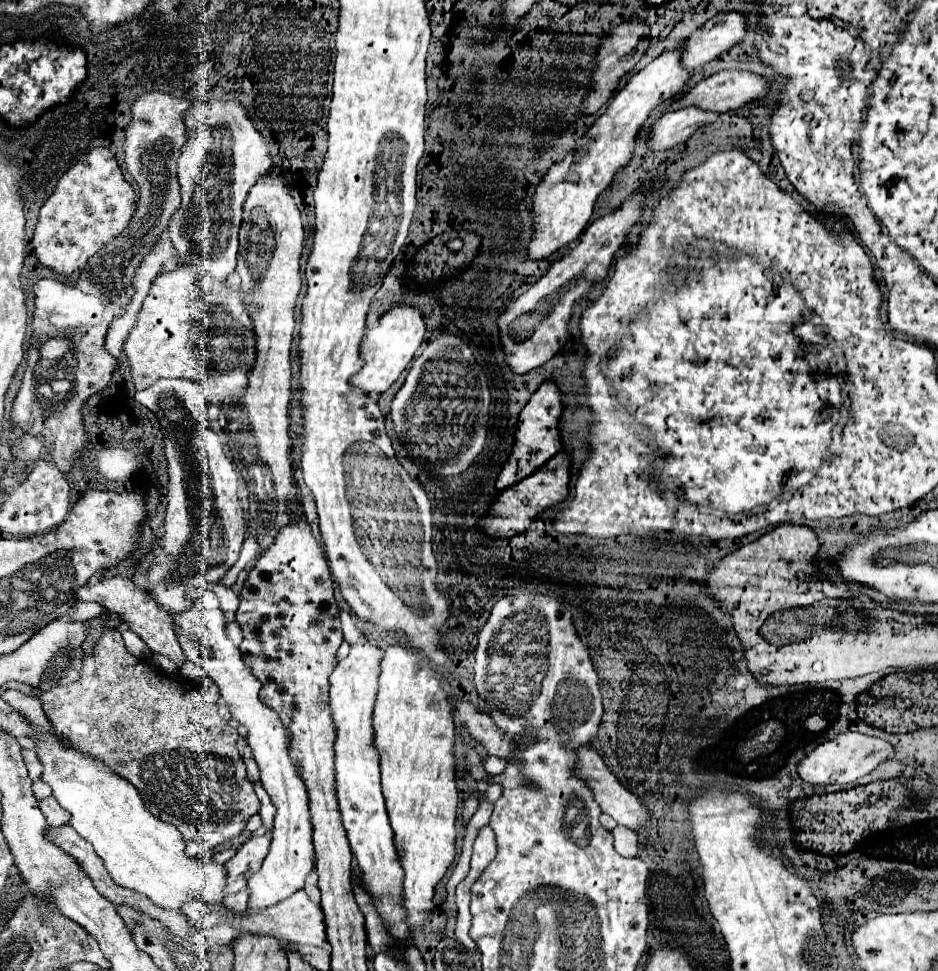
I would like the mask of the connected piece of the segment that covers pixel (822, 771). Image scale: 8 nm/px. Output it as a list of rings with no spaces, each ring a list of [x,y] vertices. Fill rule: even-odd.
[[[843,732],[833,738],[827,738],[823,744],[819,744],[815,750],[811,750],[797,764],[797,774],[803,782],[809,782],[809,784],[849,784],[849,782],[855,782],[857,778],[869,774],[871,770],[875,770],[891,754],[893,754],[893,748],[885,740],[863,736],[859,732]]]

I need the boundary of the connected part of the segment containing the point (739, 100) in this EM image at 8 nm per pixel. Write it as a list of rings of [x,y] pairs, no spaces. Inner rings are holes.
[[[723,70],[717,72],[713,76],[703,78],[701,82],[697,82],[687,94],[683,94],[679,100],[675,100],[671,104],[669,110],[681,110],[681,108],[689,108],[689,106],[697,106],[703,108],[707,112],[727,112],[727,110],[735,110],[745,106],[747,102],[755,100],[757,96],[763,96],[769,92],[769,84],[765,84],[765,80],[753,72],[739,72],[739,70]]]

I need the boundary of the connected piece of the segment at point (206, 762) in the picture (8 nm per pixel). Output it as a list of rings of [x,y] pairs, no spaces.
[[[107,630],[93,652],[83,656],[83,668],[77,682],[57,686],[39,696],[55,730],[69,738],[75,748],[103,760],[111,770],[131,780],[151,814],[175,826],[187,844],[185,852],[189,856],[199,856],[239,836],[247,820],[259,812],[261,804],[237,750],[237,730],[219,716],[215,704],[205,702],[201,690],[197,694],[193,684],[159,670],[153,672],[151,668],[149,660],[135,658],[127,652],[119,630]]]

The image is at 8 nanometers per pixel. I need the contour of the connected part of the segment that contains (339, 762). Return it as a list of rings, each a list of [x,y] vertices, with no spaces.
[[[365,636],[351,646],[349,656],[337,664],[329,678],[329,698],[331,698],[331,716],[335,722],[335,790],[339,800],[339,810],[343,816],[343,828],[347,830],[347,840],[351,852],[357,860],[357,866],[363,874],[363,886],[371,892],[379,914],[383,916],[389,932],[407,940],[407,926],[403,924],[403,906],[401,906],[401,886],[403,886],[403,868],[397,860],[395,844],[391,842],[391,826],[387,820],[387,810],[383,804],[381,784],[379,784],[379,756],[371,748],[371,708],[375,704],[377,680],[379,680],[379,662],[383,650],[377,642],[367,642]]]

